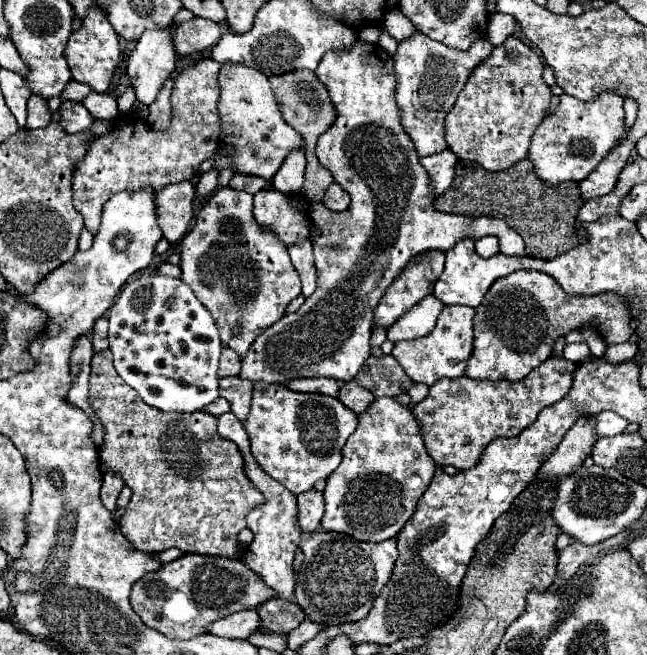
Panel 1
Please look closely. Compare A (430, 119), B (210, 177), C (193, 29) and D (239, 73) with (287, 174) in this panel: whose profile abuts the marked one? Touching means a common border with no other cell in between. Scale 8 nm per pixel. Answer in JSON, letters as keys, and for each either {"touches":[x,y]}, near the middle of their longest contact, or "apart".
{"A":"apart","B":"apart","C":"apart","D":{"touches":[283,161]}}

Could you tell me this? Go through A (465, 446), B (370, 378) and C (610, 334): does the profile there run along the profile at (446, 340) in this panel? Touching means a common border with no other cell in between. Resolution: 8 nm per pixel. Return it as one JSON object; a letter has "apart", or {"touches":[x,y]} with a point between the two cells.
{"A":{"touches":[446,377]},"B":{"touches":[402,367]},"C":{"touches":[472,343]}}

